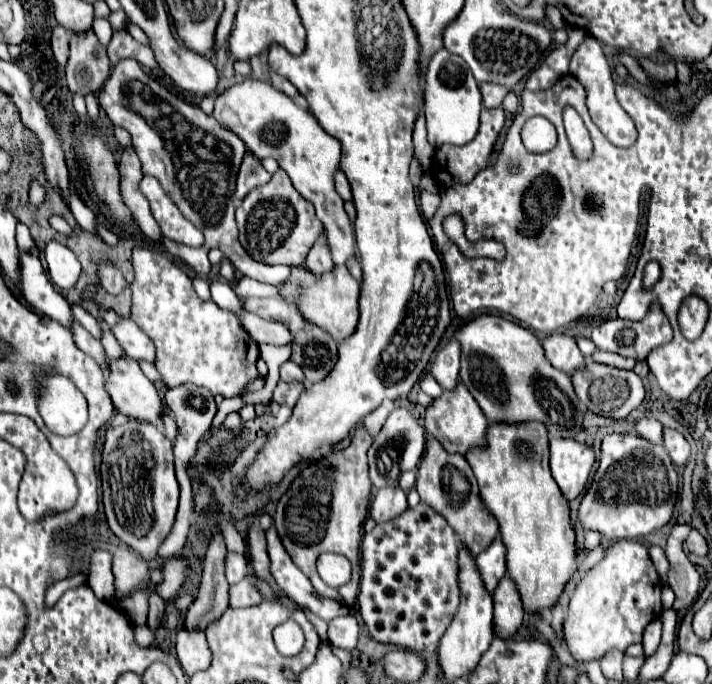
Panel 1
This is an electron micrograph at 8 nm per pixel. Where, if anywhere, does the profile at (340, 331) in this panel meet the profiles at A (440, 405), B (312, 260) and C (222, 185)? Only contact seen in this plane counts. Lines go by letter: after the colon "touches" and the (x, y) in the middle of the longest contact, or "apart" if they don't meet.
A: apart
B: touches (316, 274)
C: touches (289, 276)

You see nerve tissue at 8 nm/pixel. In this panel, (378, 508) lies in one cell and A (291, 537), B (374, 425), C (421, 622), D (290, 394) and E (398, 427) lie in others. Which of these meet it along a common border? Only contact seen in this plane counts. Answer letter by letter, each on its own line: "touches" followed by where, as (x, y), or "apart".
A: touches (368, 506)
B: apart
C: touches (394, 518)
D: apart
E: touches (388, 486)

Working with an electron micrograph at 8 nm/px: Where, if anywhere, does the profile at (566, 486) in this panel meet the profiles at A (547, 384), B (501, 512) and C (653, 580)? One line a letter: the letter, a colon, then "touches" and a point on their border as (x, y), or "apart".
A: touches (561, 437)
B: touches (551, 473)
C: apart

